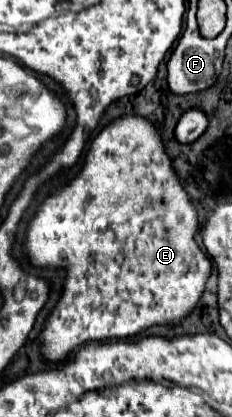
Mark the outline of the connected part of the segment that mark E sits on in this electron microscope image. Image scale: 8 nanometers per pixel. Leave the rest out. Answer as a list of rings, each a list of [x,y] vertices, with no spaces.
[[[140,116],[114,120],[94,138],[80,178],[58,185],[38,208],[24,244],[32,266],[66,270],[62,298],[42,332],[44,356],[62,360],[88,340],[126,338],[154,324],[180,324],[196,308],[212,266],[194,240],[198,232],[196,210],[178,182],[154,122]]]

